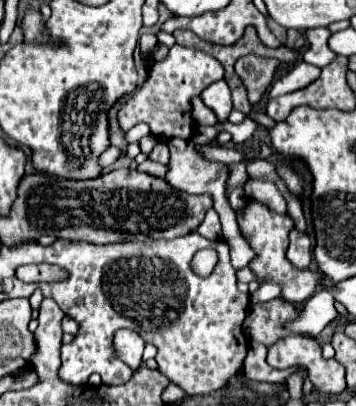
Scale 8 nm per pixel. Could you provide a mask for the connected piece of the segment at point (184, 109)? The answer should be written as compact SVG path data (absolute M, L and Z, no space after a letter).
M173 45L169 49L167 59L161 63L155 63L155 67L147 75L145 85L137 89L133 97L121 107L119 111L121 129L129 131L133 125L147 121L151 125L153 135L163 135L163 137L179 135L183 139L189 139L195 131L195 123L191 117L191 99L197 97L213 81L223 79L223 75L225 75L223 65L219 65L211 55L205 55L199 49Z

